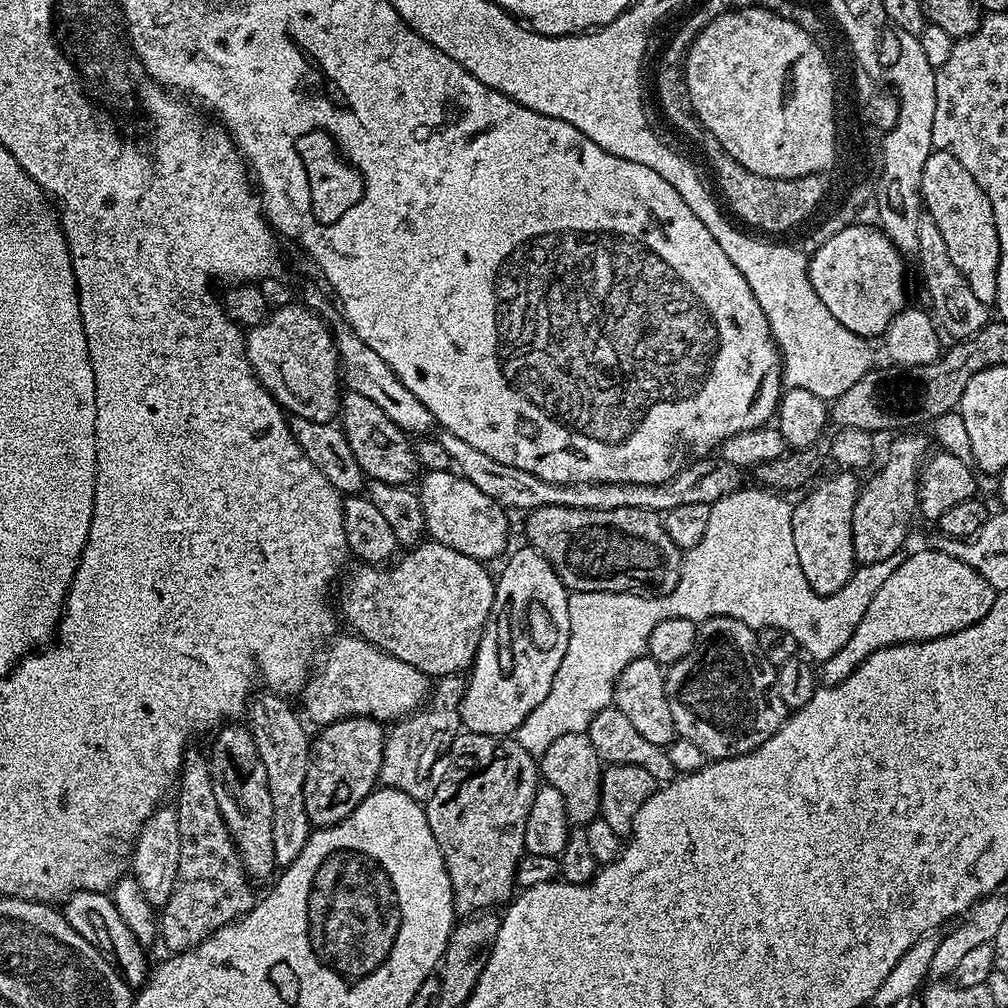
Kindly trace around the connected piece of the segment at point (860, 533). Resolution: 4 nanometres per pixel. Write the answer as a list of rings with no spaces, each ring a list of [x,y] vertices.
[[[900,436],[896,441],[891,441],[888,444],[888,455],[883,457],[881,463],[884,465],[880,469],[877,467],[871,473],[873,476],[869,478],[868,485],[865,488],[863,485],[857,491],[852,519],[852,542],[857,565],[884,564],[903,546],[904,539],[908,536],[912,511],[915,513],[918,508],[922,458],[930,452],[929,437],[925,436]]]

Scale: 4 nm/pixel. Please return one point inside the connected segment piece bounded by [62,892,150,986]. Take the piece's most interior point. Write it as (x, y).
(94, 914)

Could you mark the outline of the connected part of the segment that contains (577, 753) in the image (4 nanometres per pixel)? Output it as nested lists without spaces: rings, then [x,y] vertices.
[[[575,732],[574,734],[562,734],[546,746],[546,750],[538,757],[538,772],[544,784],[554,786],[558,794],[562,794],[562,802],[566,806],[566,814],[569,821],[576,826],[587,826],[600,814],[600,774],[602,771],[602,761],[594,750],[587,734]]]

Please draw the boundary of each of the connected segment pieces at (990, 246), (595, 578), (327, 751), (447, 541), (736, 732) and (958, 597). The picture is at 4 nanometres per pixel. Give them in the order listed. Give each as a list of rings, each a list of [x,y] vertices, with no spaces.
[[[933,150],[922,170],[920,195],[927,215],[932,216],[938,230],[942,230],[942,239],[946,241],[946,250],[950,250],[954,266],[962,270],[962,278],[970,282],[970,290],[974,290],[978,302],[995,305],[1000,243],[998,230],[994,226],[994,210],[982,186],[974,182],[970,170],[966,170],[954,154]]]
[[[542,506],[527,513],[528,540],[554,566],[558,578],[573,592],[633,592],[665,596],[678,586],[682,550],[670,542],[664,521],[650,510],[586,510]]]
[[[354,716],[323,725],[317,732],[320,733],[317,736],[315,733],[310,744],[310,763],[306,770],[302,798],[306,802],[306,818],[309,825],[319,830],[333,828],[335,824],[342,822],[377,787],[386,728],[381,721],[369,716]]]
[[[455,471],[423,473],[418,484],[422,514],[426,514],[427,535],[458,554],[466,554],[481,562],[489,562],[508,544],[509,513],[496,500],[490,499],[474,482]]]
[[[712,616],[701,620],[690,654],[665,671],[666,702],[670,702],[670,714],[674,714],[677,737],[694,742],[709,761],[753,752],[790,715],[776,689],[777,669],[758,655],[757,633],[738,618]]]
[[[927,551],[906,557],[877,586],[876,593],[867,597],[866,614],[854,626],[854,634],[850,634],[846,646],[819,665],[818,680],[823,687],[841,684],[866,657],[891,644],[917,644],[919,640],[942,638],[986,618],[997,594],[990,582],[978,570],[950,554]]]

